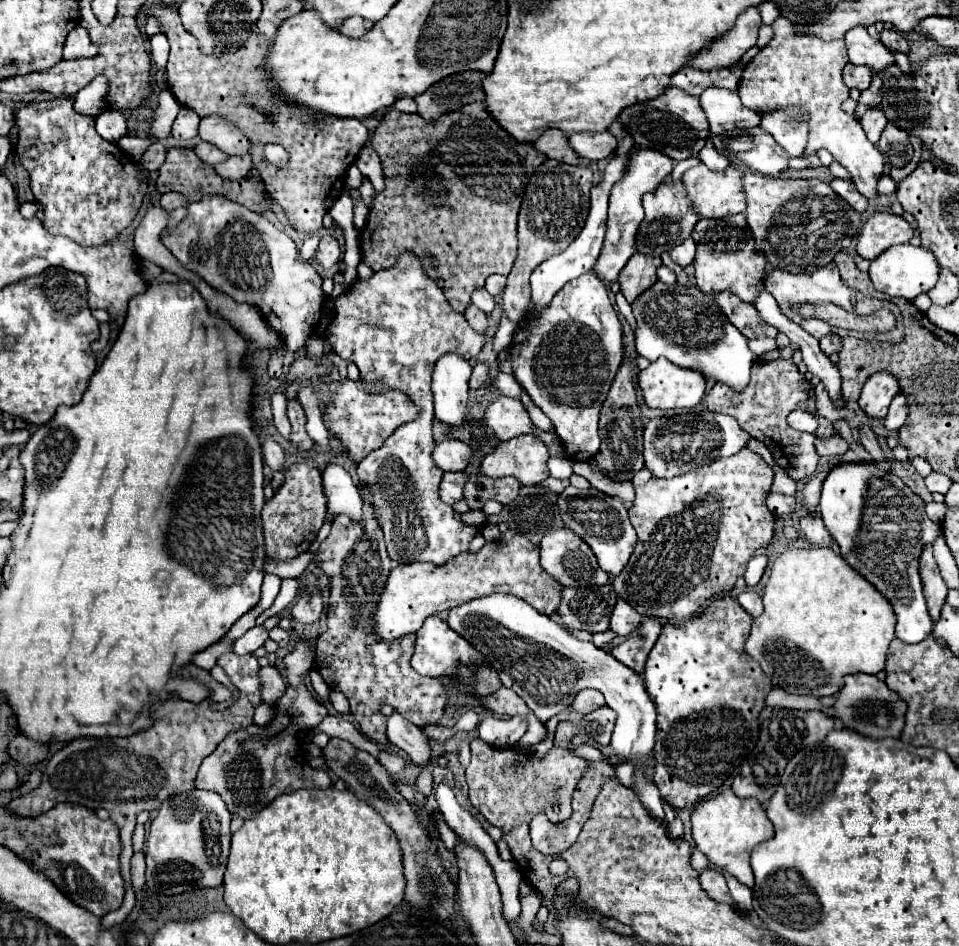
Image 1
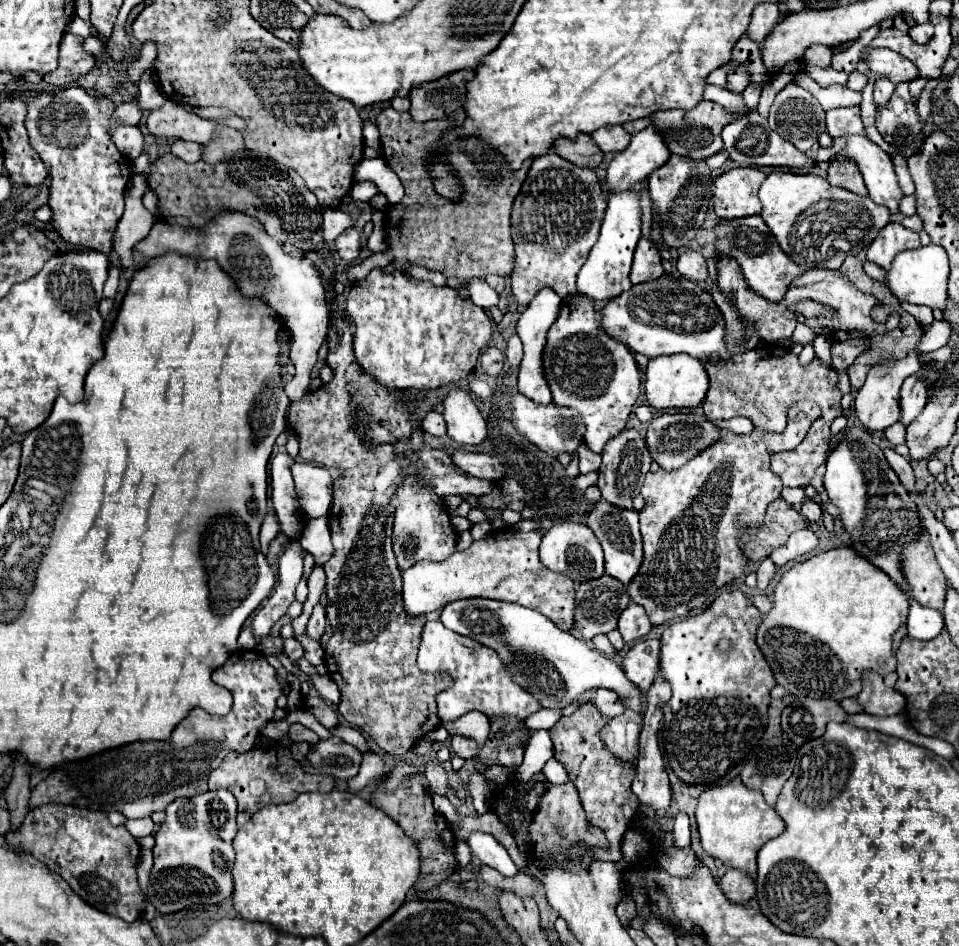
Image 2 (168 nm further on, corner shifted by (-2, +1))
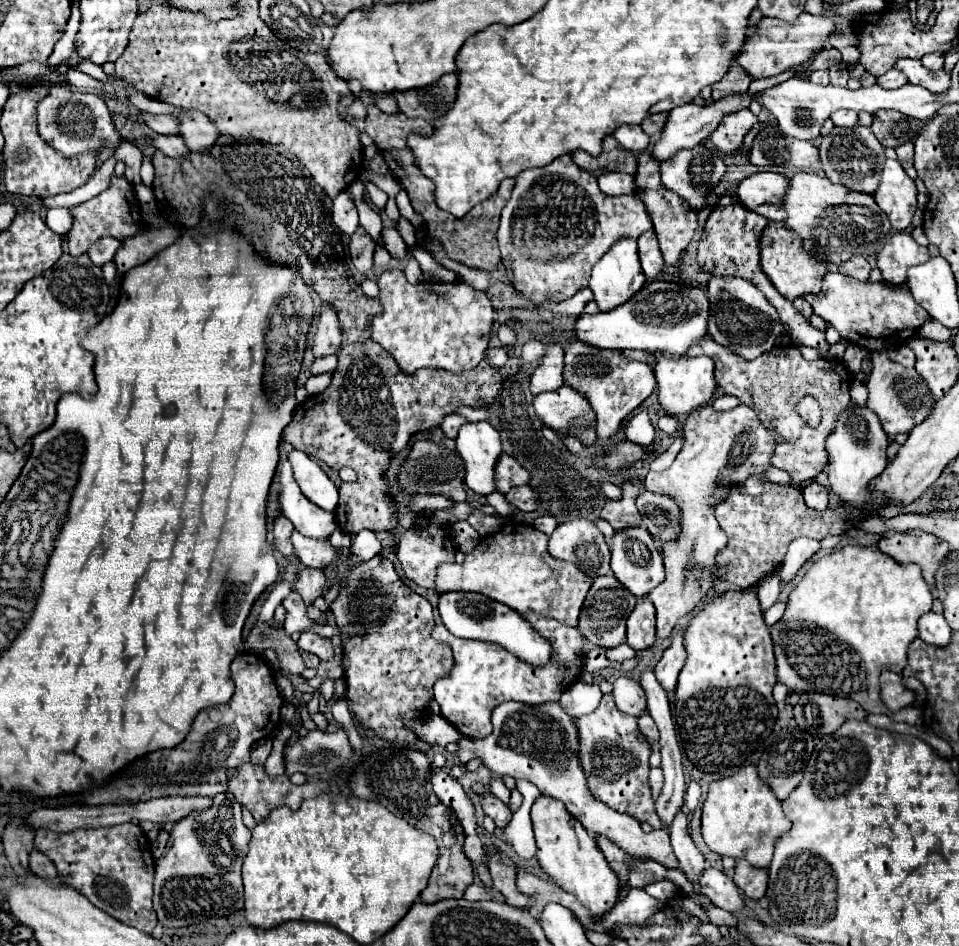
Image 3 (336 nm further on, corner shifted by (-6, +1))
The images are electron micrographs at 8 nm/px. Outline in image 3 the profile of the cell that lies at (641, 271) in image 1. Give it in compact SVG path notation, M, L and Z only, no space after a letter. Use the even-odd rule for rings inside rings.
M647 230L643 236L639 236L637 242L639 242L639 260L643 266L643 272L651 280L663 268L663 256L661 256L661 250L657 244L657 236L653 230Z

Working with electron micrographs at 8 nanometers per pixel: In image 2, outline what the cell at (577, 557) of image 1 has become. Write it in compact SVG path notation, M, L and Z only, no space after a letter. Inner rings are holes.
M579 522L555 524L543 536L543 542L541 542L541 548L539 548L539 556L541 556L543 566L547 566L553 572L565 574L575 584L581 584L581 582L587 582L587 580L595 580L595 578L605 574L601 544L597 542L595 534L585 524L579 524Z

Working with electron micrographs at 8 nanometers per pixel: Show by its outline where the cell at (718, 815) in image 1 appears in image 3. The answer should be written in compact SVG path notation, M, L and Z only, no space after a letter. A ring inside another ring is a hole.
M745 766L729 778L711 782L707 800L703 804L701 830L707 846L719 856L743 858L753 866L767 868L773 858L775 840L791 828L791 822L781 810L781 802L775 798L767 782L757 774L757 766Z

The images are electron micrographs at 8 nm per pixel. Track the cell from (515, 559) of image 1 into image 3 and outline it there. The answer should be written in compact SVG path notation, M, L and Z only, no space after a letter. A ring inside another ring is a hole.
M509 522L501 532L481 538L477 548L465 556L463 564L441 564L437 570L435 592L479 592L519 614L547 614L567 626L577 626L577 618L593 578L581 572L575 564L555 560L547 552L547 534L535 526Z

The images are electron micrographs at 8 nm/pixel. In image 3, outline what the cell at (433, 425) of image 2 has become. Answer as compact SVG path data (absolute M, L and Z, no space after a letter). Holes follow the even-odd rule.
M451 414L451 416L447 416L447 418L443 420L441 428L443 428L443 432L445 432L449 438L457 438L457 432L459 432L459 428L461 428L463 424L467 424L467 422L469 422L467 418L463 418L463 416L457 416L457 414Z

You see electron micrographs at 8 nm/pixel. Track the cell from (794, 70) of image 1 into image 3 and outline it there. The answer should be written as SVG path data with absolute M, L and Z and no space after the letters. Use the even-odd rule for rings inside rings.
M885 160L881 184L873 198L889 216L893 230L901 232L911 226L913 214L917 210L917 188L897 160Z

